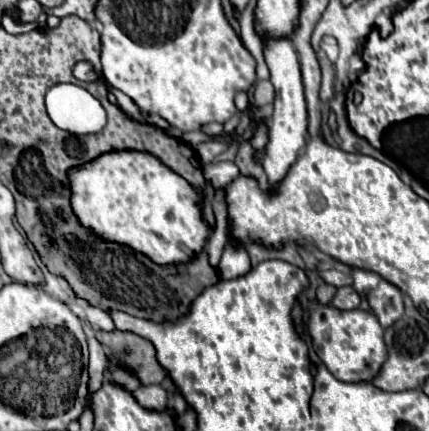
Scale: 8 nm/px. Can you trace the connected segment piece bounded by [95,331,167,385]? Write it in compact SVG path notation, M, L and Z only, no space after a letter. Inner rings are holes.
M97 331L95 337L109 353L111 363L129 369L131 375L141 381L141 385L161 383L167 377L165 369L155 359L153 345L147 339L125 331Z

